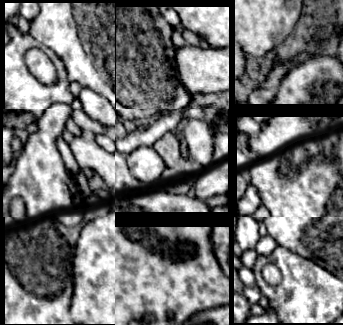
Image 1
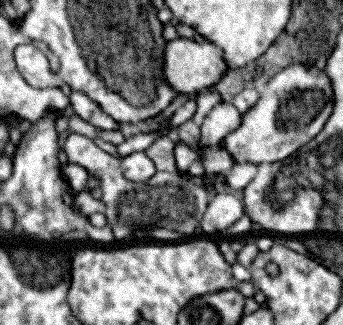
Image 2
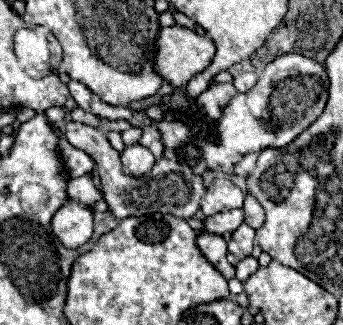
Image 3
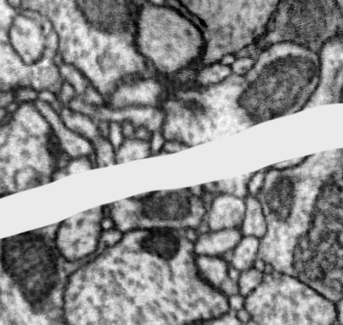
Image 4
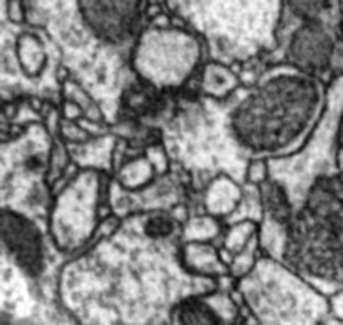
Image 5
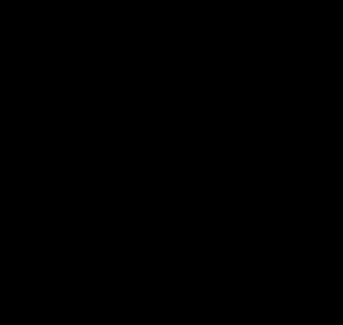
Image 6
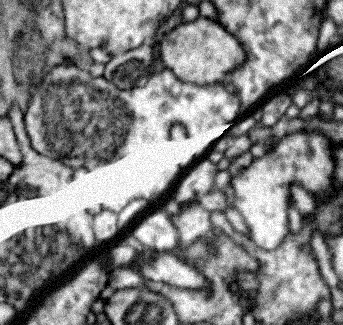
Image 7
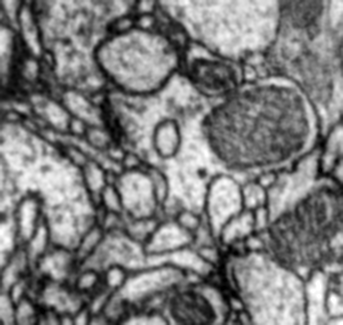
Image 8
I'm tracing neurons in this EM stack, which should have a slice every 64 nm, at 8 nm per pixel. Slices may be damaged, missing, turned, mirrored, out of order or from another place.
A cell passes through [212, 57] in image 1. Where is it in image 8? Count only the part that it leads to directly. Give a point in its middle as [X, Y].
[140, 61]

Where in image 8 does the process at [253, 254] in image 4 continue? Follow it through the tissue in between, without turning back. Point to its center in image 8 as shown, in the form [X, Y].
[240, 228]

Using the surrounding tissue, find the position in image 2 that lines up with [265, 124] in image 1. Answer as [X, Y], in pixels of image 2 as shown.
[252, 120]

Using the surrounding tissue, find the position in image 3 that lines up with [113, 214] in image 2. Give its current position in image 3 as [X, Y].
[113, 201]

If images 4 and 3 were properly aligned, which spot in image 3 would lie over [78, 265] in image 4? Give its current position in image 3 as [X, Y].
[75, 254]

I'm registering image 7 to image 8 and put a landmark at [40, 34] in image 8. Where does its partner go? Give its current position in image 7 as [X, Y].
[312, 43]

